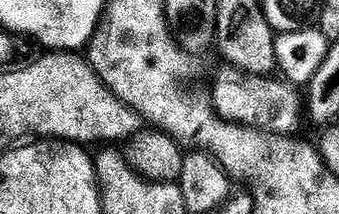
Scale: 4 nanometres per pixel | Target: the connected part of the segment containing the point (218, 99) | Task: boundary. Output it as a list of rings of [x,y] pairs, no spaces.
[[[252,76],[244,82],[224,80],[217,84],[212,92],[213,106],[217,114],[225,121],[235,122],[237,125],[251,126],[253,129],[262,130],[272,136],[288,136],[293,130],[294,120],[304,114],[304,98],[299,89],[287,81],[274,80],[272,76]]]

